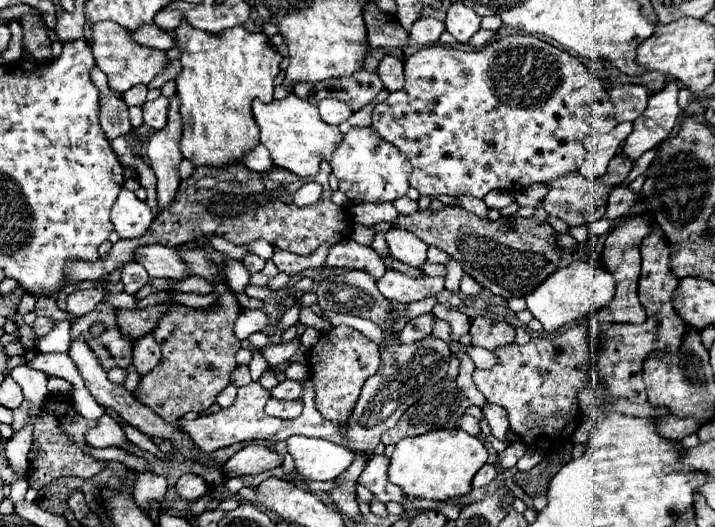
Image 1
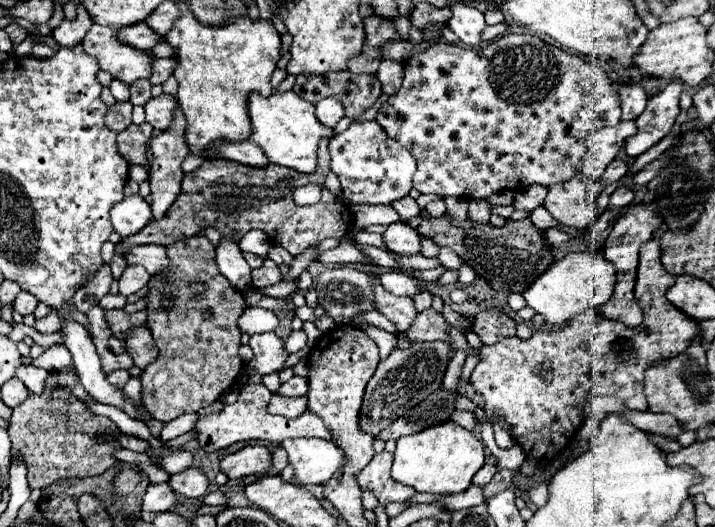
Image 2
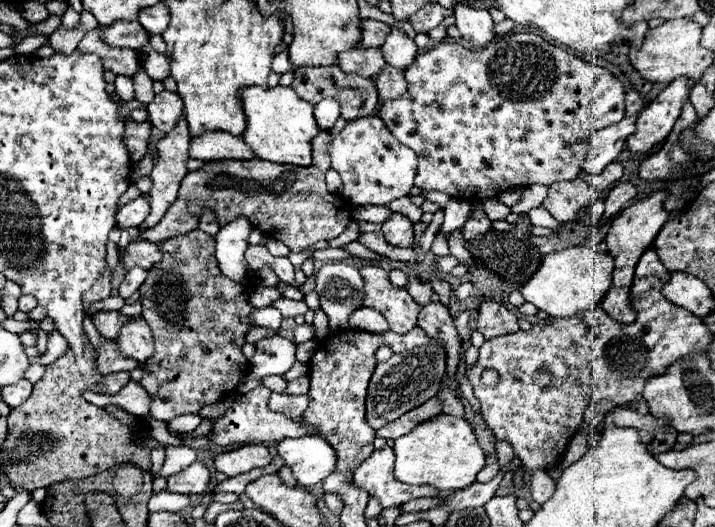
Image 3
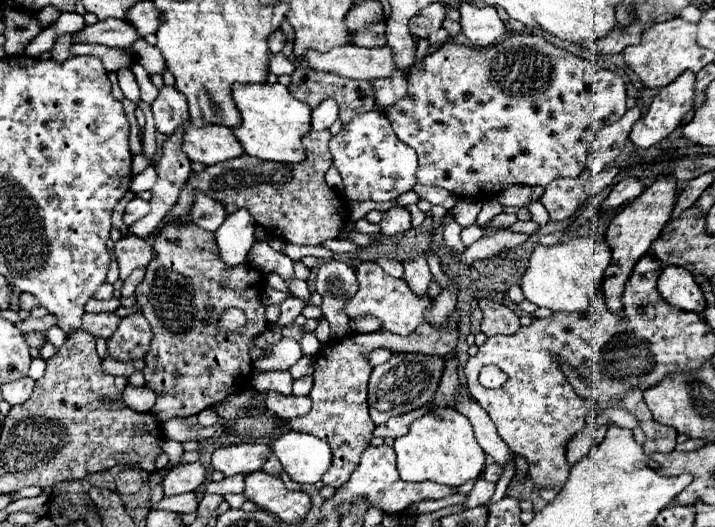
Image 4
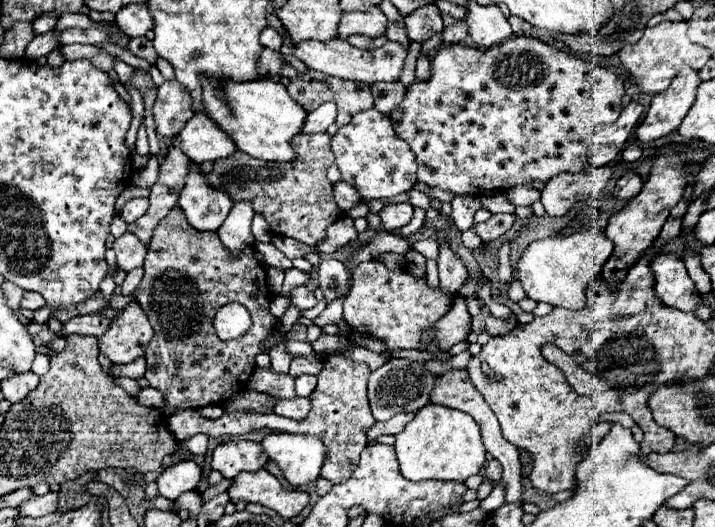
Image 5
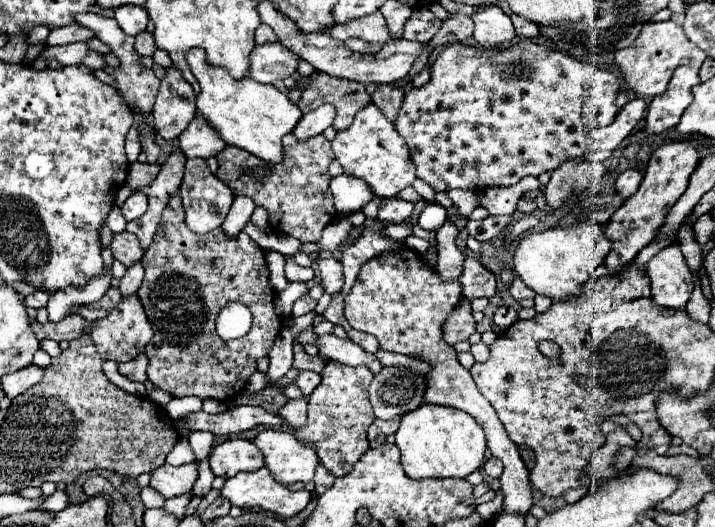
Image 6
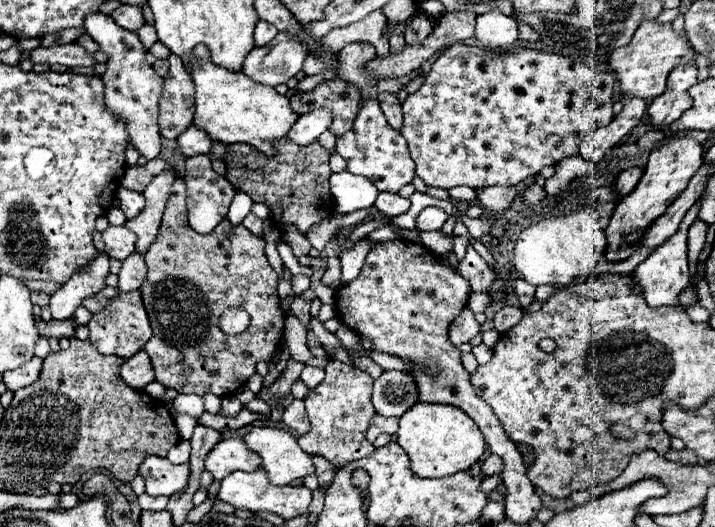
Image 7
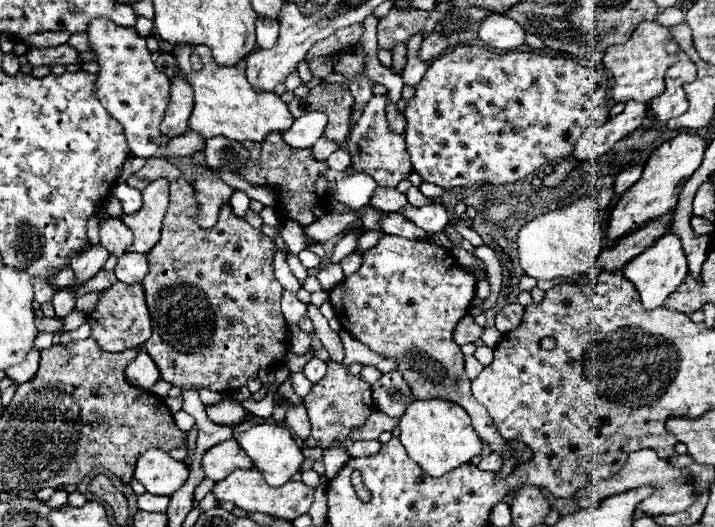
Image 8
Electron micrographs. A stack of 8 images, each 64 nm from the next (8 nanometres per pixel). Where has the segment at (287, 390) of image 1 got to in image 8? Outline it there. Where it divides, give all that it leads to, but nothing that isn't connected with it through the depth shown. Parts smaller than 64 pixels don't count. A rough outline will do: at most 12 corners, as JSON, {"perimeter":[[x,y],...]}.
{"perimeter":[[312,356],[304,366],[310,382],[322,380],[326,362]]}

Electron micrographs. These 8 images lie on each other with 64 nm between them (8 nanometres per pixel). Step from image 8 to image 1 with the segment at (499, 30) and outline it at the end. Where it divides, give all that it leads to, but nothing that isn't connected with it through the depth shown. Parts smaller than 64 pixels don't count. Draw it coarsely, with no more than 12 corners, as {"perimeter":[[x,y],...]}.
{"perimeter":[[454,2],[446,30],[462,44],[480,30],[482,18]]}

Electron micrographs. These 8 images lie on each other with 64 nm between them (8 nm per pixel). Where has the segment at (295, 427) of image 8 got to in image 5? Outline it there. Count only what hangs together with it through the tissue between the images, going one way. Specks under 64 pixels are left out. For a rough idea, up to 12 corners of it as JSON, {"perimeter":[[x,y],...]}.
{"perimeter":[[276,398],[276,414],[298,420],[308,416],[310,398]]}

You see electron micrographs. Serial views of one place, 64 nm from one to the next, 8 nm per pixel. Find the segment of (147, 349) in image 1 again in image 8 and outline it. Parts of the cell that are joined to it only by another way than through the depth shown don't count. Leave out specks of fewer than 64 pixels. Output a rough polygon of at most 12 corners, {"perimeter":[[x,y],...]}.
{"perimeter":[[118,280],[88,314],[102,350],[142,346],[152,334],[142,284]]}

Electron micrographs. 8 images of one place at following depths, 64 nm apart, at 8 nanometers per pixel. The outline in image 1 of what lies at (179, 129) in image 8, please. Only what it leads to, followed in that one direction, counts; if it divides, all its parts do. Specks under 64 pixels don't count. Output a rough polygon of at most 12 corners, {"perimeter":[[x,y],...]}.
{"perimeter":[[168,98],[146,102],[144,122],[160,130],[168,120]]}

